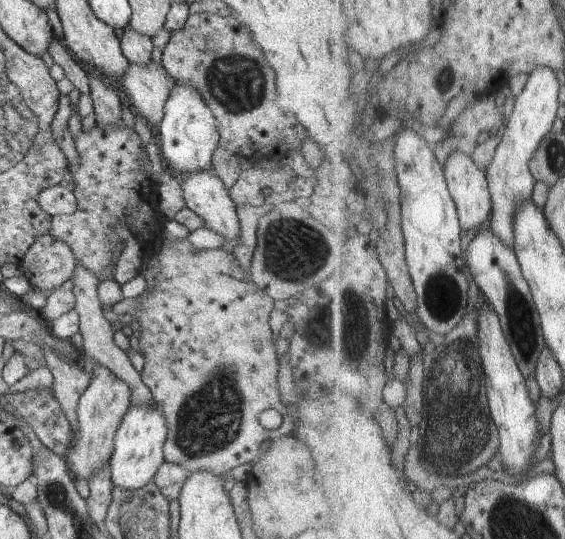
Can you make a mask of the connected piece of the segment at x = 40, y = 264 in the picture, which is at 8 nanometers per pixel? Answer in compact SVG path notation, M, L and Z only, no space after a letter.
M48 232L27 249L20 268L32 287L55 290L71 279L76 264L70 247Z

